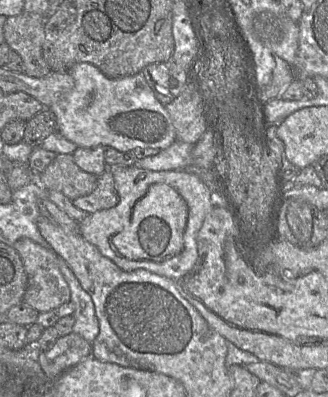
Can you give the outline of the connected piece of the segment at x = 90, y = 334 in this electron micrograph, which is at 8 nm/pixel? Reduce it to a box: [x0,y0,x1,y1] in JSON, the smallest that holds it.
[58,256,99,344]

